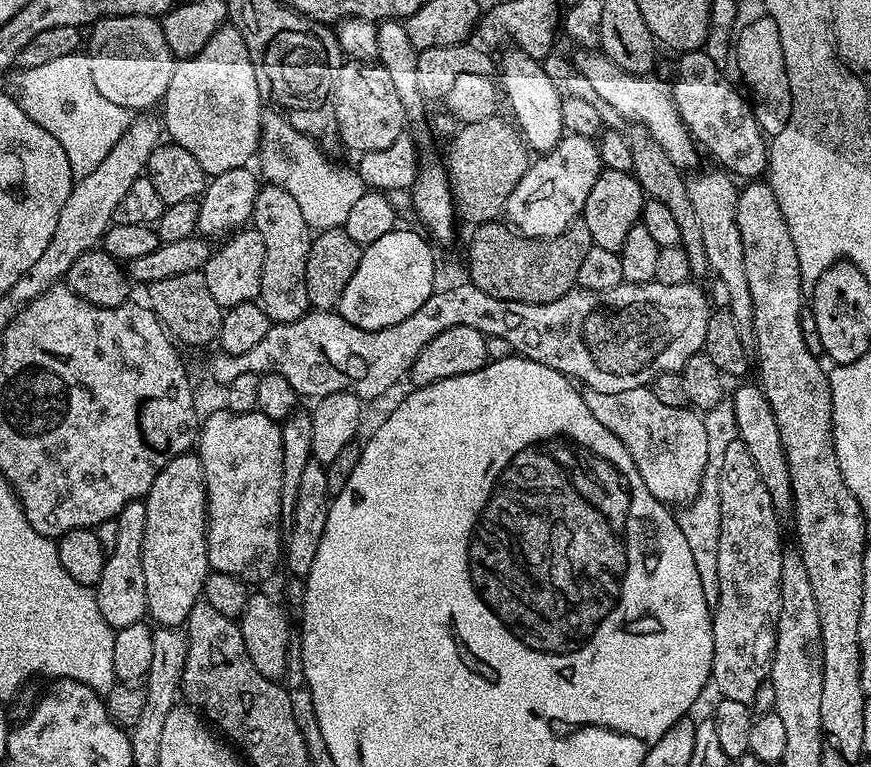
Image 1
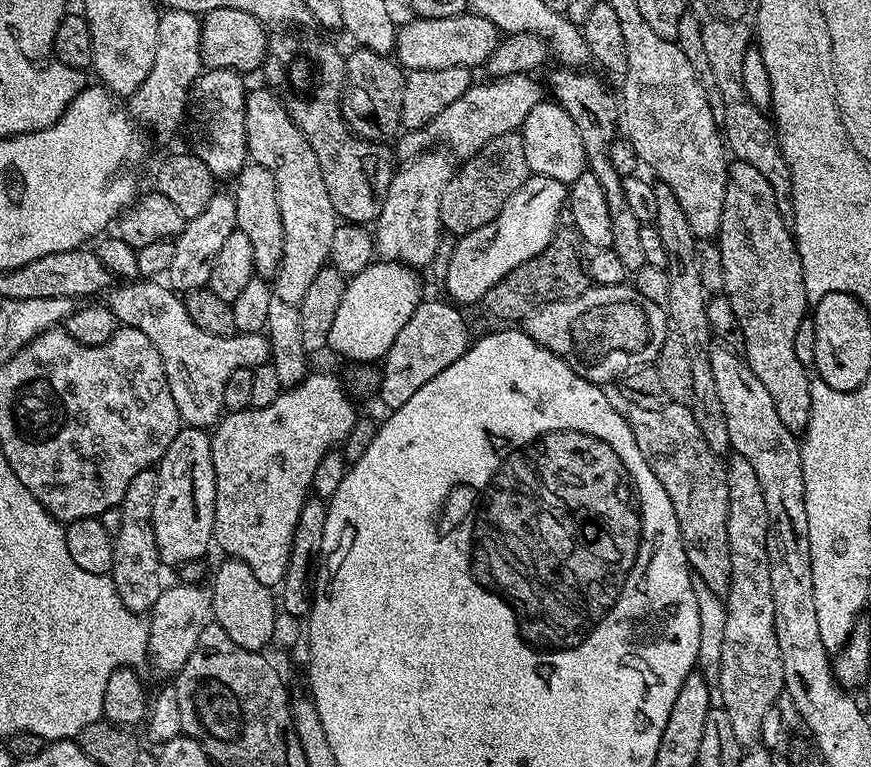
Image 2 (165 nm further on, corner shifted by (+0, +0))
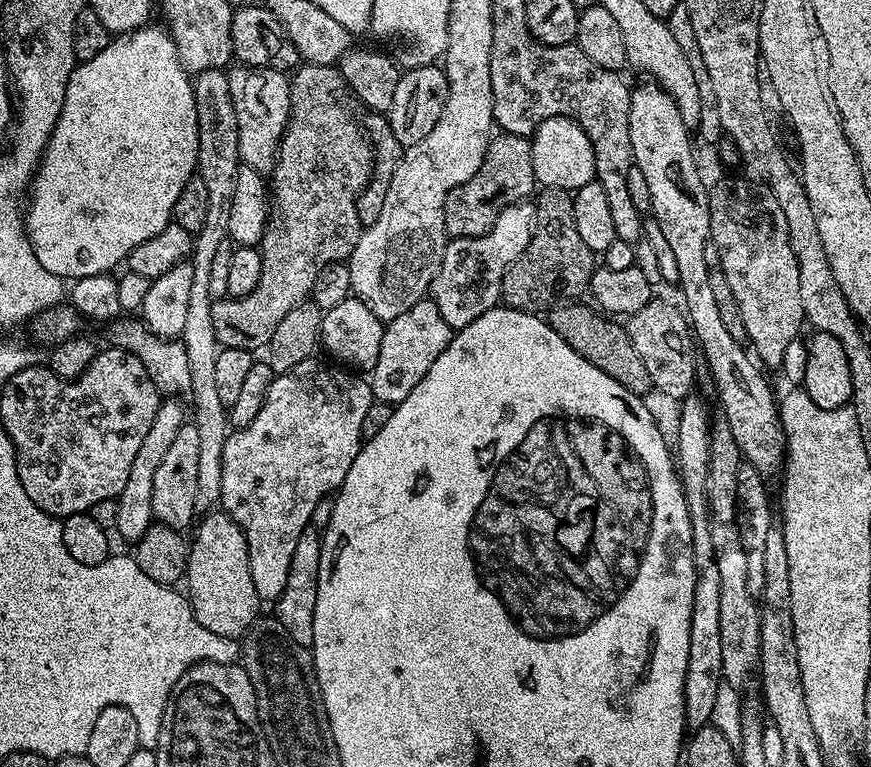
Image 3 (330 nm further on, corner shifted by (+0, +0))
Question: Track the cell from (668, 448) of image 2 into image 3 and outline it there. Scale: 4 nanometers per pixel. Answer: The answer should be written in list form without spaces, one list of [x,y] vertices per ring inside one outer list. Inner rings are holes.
[[[712,524],[712,542],[721,593],[718,594],[718,618],[722,630],[723,681],[738,689],[745,687],[748,675],[753,675],[760,655],[760,609],[746,586],[746,554],[732,524]]]

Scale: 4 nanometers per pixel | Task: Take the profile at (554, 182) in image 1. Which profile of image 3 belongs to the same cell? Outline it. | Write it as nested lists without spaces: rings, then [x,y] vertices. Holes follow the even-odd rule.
[[[531,203],[511,204],[501,210],[494,226],[490,226],[490,230],[486,234],[481,236],[457,236],[449,239],[448,243],[444,245],[442,266],[432,283],[430,299],[436,303],[439,312],[442,313],[442,318],[446,318],[446,322],[452,329],[459,330],[467,324],[472,324],[482,314],[486,314],[501,303],[500,287],[502,286],[502,278],[506,274],[508,266],[520,257],[522,250],[526,250],[526,246],[532,237],[532,227],[535,221],[536,209]]]

